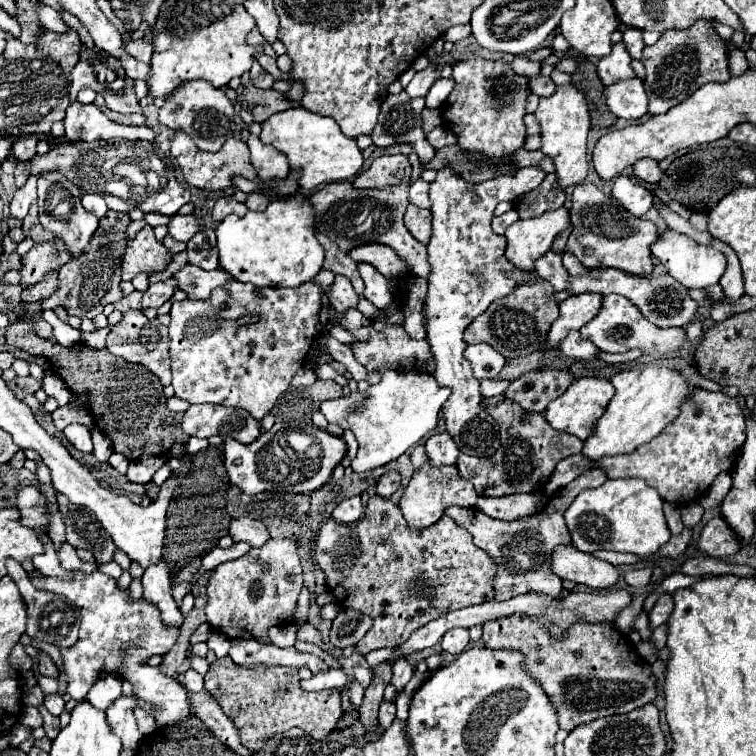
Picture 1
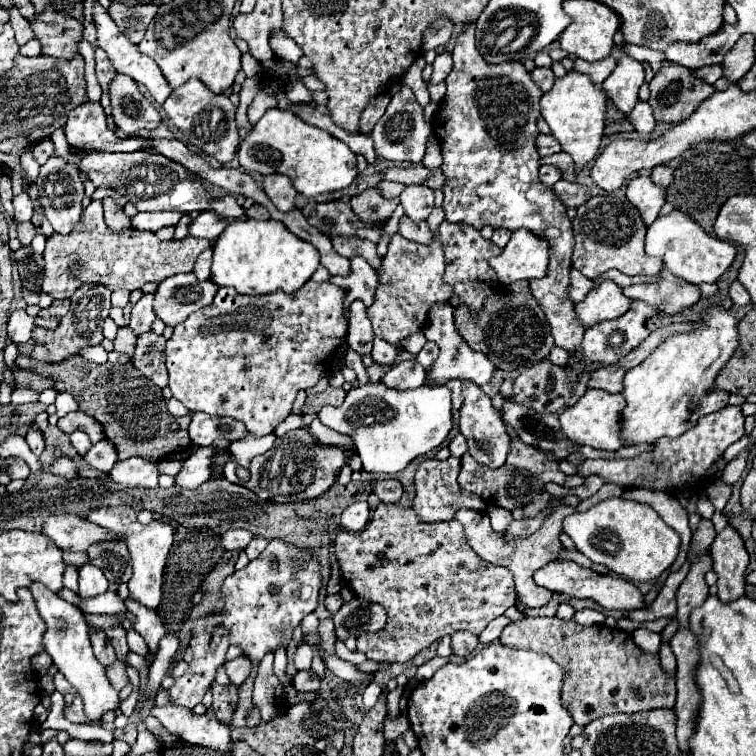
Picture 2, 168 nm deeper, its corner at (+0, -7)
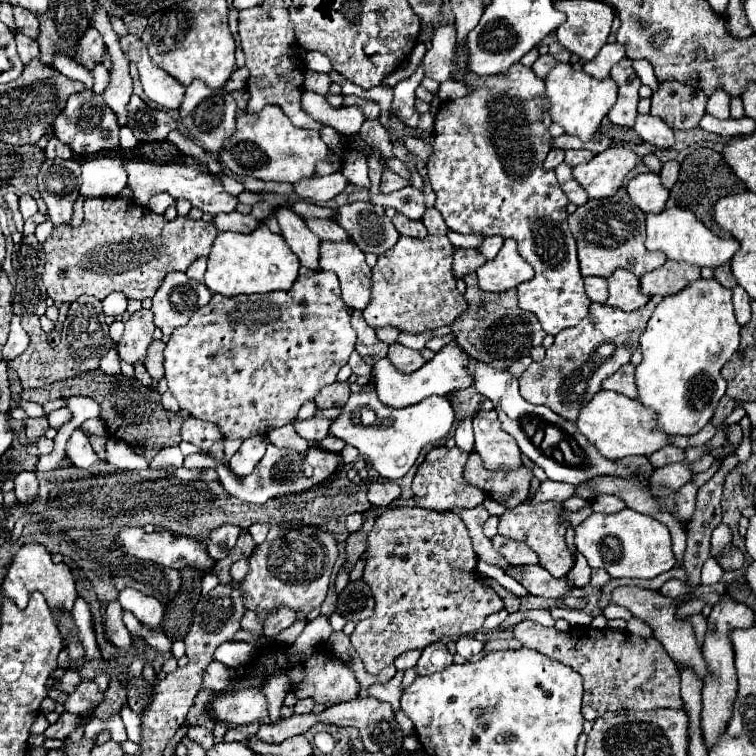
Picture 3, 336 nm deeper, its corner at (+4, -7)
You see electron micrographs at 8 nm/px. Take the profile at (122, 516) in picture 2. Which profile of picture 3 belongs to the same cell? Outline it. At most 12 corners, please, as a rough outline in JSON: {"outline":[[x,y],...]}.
{"outline":[[133,587],[119,603],[149,627],[161,625],[163,605]]}

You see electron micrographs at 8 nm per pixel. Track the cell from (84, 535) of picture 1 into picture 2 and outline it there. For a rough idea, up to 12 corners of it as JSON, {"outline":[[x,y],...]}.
{"outline":[[121,541],[93,545],[89,563],[109,583],[127,583],[133,575],[129,549]]}

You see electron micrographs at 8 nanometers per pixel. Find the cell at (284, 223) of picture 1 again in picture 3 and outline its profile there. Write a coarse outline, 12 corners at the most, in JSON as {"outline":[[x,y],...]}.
{"outline":[[265,223],[219,233],[205,285],[225,297],[289,291],[299,259]]}

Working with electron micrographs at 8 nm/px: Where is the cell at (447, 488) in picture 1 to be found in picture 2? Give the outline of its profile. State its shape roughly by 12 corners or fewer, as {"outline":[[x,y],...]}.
{"outline":[[425,459],[415,473],[415,513],[449,521],[487,503],[459,487],[461,459]]}

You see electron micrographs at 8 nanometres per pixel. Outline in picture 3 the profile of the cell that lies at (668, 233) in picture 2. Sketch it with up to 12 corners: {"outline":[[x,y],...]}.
{"outline":[[691,211],[647,215],[649,251],[717,269],[739,249]]}

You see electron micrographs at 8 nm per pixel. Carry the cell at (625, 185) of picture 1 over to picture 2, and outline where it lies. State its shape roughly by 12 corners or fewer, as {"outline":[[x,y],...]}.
{"outline":[[635,177],[627,199],[651,225],[665,203],[665,189]]}

